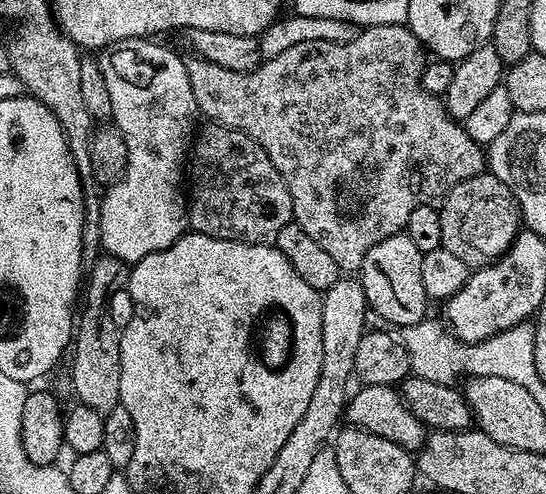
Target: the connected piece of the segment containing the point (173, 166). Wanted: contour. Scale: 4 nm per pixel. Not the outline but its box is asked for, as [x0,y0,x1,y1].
[97,38,198,265]

